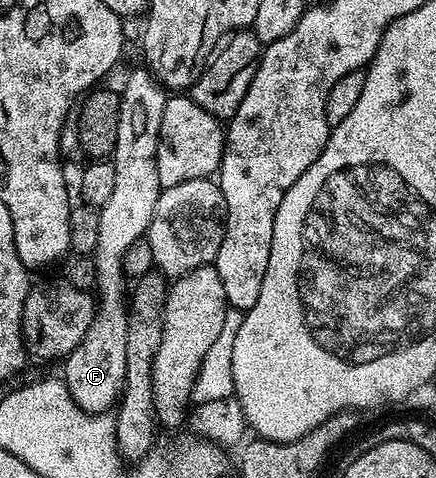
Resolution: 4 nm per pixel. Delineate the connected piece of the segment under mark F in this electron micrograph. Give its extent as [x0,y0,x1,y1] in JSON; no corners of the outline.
[62,67,167,414]

